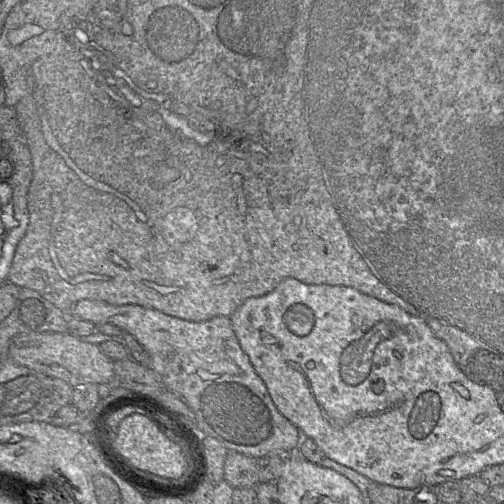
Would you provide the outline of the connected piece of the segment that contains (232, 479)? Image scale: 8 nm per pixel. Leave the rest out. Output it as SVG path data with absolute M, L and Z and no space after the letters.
M228 451L224 480L233 488L255 488L260 483L257 459L236 451Z

